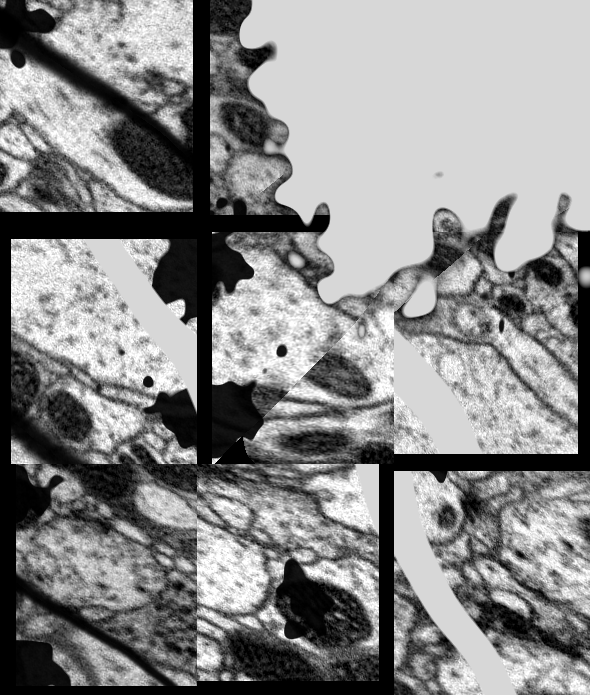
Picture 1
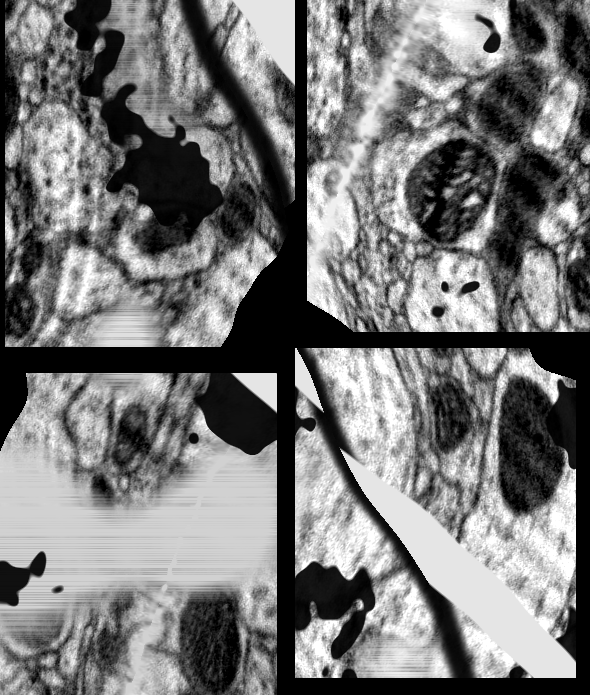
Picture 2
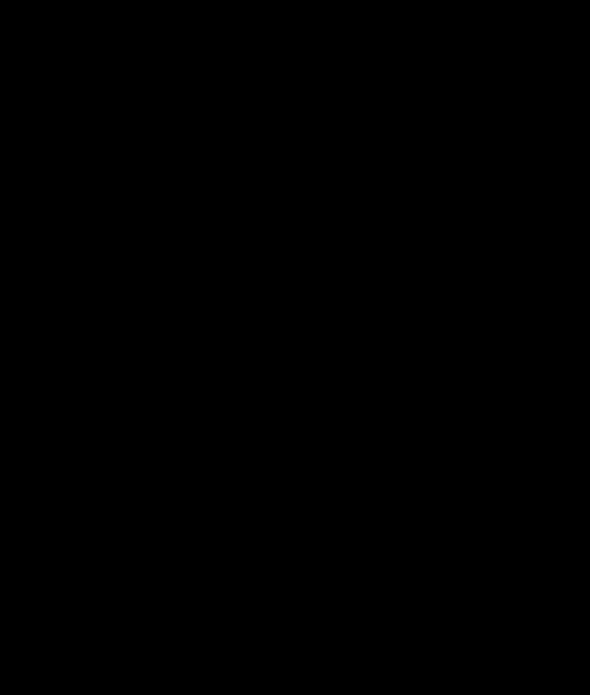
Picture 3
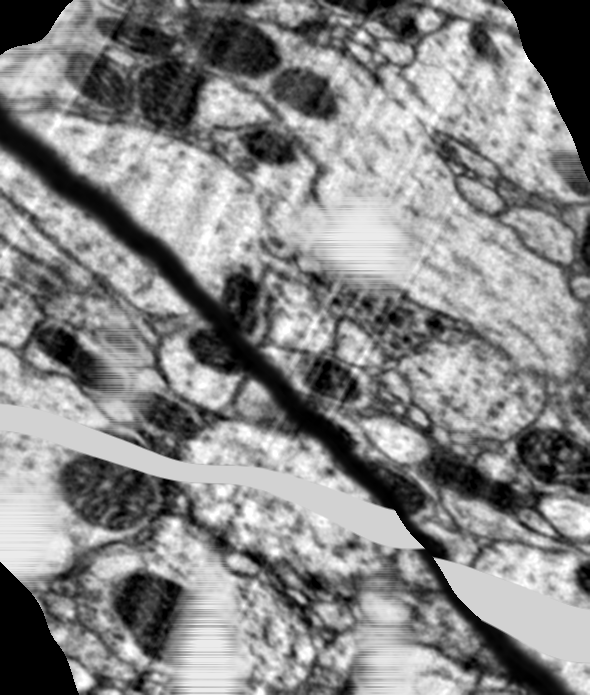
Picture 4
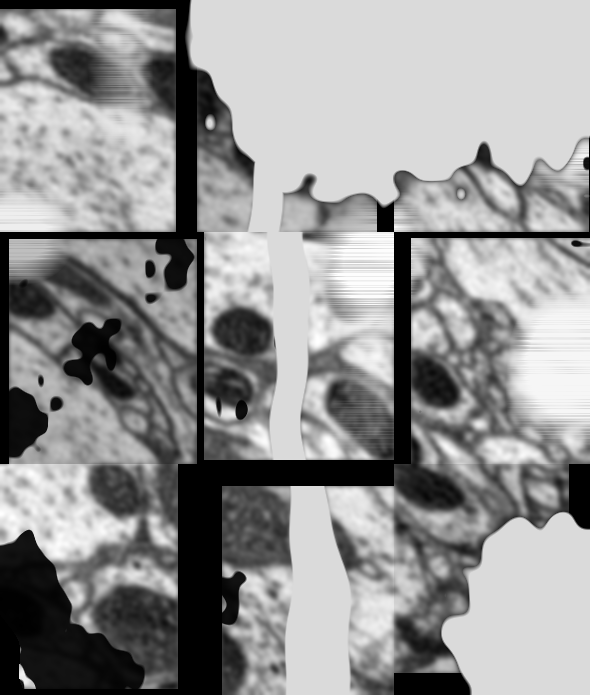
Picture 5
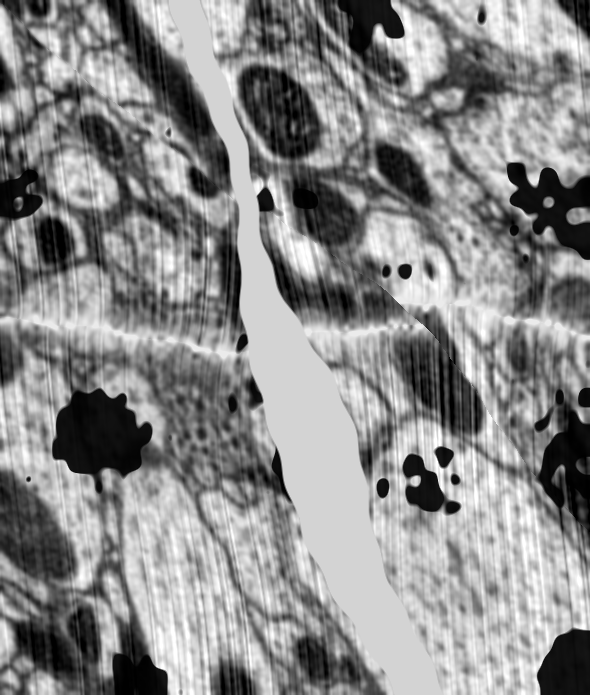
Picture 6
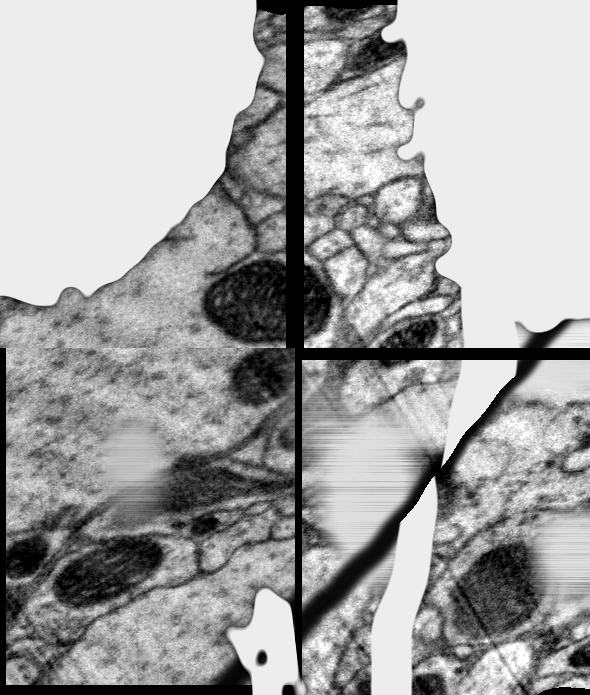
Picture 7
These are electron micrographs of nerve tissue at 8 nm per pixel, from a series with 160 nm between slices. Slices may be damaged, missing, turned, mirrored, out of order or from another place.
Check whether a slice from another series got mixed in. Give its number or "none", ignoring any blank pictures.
none

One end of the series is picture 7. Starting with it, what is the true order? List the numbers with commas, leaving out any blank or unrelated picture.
7, 5, 4, 1, 2, 6

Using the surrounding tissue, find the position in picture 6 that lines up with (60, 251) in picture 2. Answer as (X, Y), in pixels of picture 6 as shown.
(97, 188)

